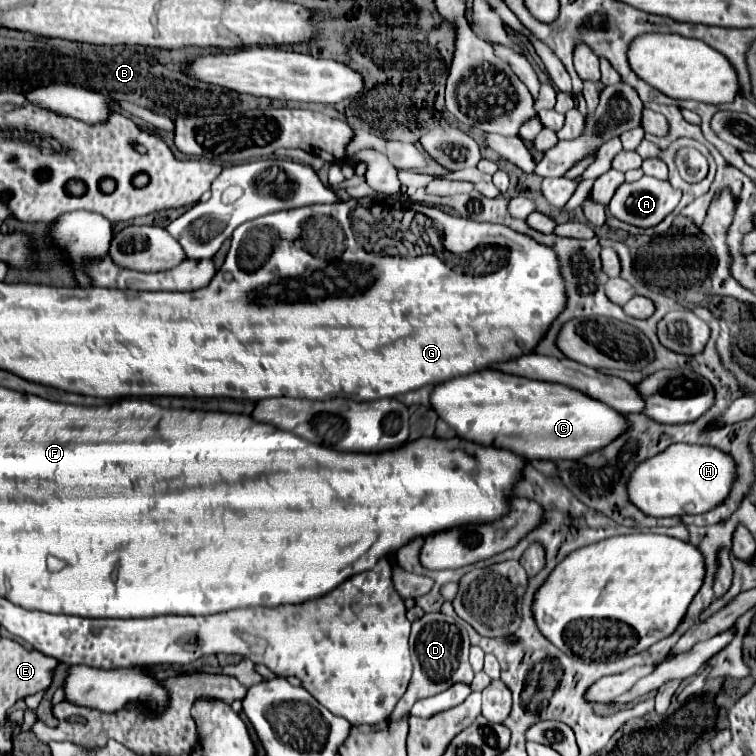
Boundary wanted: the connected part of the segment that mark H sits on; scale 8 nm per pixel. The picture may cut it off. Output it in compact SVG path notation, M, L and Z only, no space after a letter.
M670 445L670 449L658 453L658 457L650 457L634 469L628 481L628 497L630 503L636 505L644 515L650 517L682 517L682 515L698 515L720 505L734 481L734 461L730 455L702 445Z

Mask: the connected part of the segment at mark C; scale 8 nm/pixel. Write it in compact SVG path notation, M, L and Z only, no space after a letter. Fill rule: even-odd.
M484 369L436 385L430 405L458 437L502 447L524 459L580 459L618 439L626 421L612 407L564 385Z

